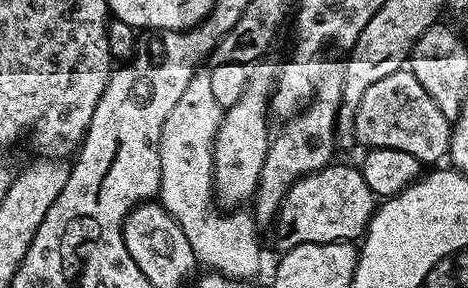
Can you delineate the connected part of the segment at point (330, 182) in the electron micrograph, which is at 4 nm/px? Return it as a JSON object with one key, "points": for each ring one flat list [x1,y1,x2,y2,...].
{"points":[[332,164,298,178,275,213,275,246,279,252,301,244,350,242,362,239,371,217,375,215,377,199,369,184,365,184,362,169]]}

